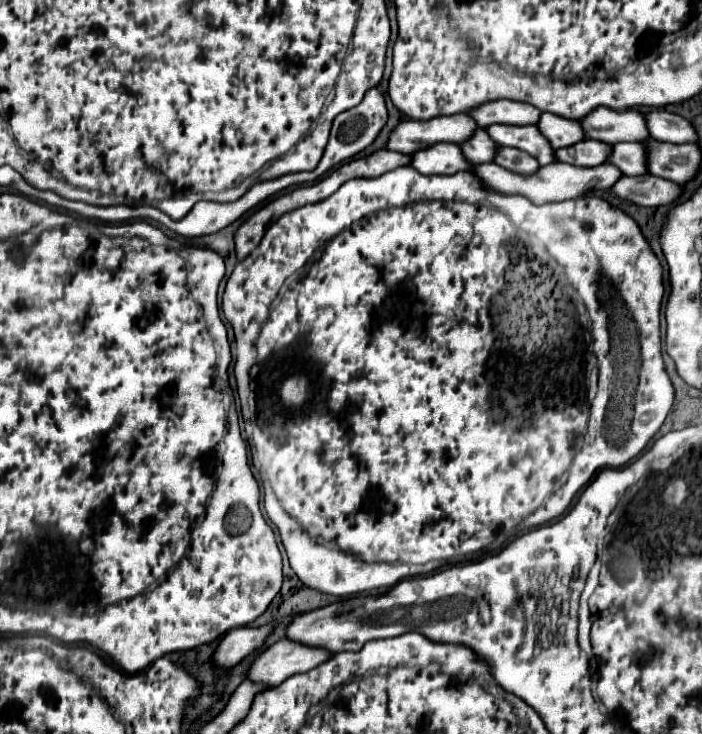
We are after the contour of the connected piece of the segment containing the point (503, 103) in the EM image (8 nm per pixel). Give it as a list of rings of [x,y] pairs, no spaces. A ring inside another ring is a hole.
[[[494,100],[468,110],[468,116],[472,116],[480,128],[490,124],[536,124],[540,114],[542,112],[538,112],[532,104],[514,100]]]

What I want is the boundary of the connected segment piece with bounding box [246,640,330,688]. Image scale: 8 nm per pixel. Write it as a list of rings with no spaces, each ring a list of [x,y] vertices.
[[[280,640],[264,648],[252,660],[246,678],[254,684],[274,688],[292,674],[312,670],[328,658],[330,652],[314,652],[314,648],[302,648],[302,644],[290,644],[290,640]]]

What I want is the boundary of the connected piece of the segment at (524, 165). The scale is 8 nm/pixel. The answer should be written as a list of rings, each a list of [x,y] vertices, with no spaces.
[[[498,146],[496,148],[496,156],[494,162],[500,164],[506,170],[518,172],[518,174],[532,174],[538,170],[538,160],[534,160],[534,156],[518,150],[518,148],[506,148],[506,146]]]

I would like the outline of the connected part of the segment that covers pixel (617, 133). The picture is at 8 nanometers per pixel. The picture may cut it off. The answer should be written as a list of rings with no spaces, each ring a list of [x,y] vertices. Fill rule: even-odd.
[[[598,106],[578,122],[586,138],[606,144],[640,142],[648,136],[642,114],[634,110],[612,110],[606,106]]]

